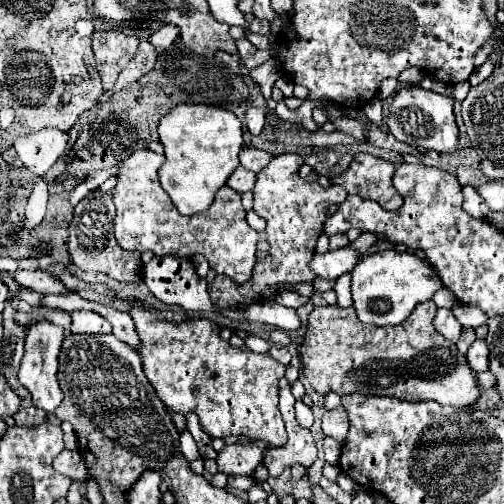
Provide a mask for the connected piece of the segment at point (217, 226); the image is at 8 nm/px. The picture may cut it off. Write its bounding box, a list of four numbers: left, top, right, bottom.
[113,150,256,284]

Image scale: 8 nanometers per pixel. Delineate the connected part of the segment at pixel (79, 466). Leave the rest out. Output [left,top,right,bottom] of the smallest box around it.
[53,450,87,480]

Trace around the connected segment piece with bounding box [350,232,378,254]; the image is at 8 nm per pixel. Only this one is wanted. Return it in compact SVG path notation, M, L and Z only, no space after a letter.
M364 232L357 240L350 243L351 248L365 254L368 249L378 240L377 236L373 233Z

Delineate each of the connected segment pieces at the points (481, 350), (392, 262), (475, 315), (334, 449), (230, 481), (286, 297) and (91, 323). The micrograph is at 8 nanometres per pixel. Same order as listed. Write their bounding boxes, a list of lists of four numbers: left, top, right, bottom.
[[467,340,489,372],[351,250,443,326],[451,302,487,328],[323,438,341,464],[227,476,255,490],[275,292,311,308],[71,312,111,334]]

